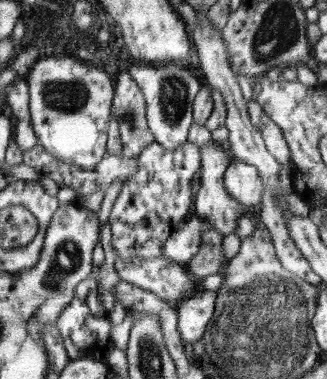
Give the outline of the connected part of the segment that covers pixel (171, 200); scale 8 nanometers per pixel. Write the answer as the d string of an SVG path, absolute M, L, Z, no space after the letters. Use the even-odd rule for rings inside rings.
M154 142L142 150L137 160L136 176L123 181L109 218L112 247L120 259L132 259L136 255L152 258L163 254L166 239L194 211L192 182L201 170L201 152L195 145L187 142L174 151L168 151Z

